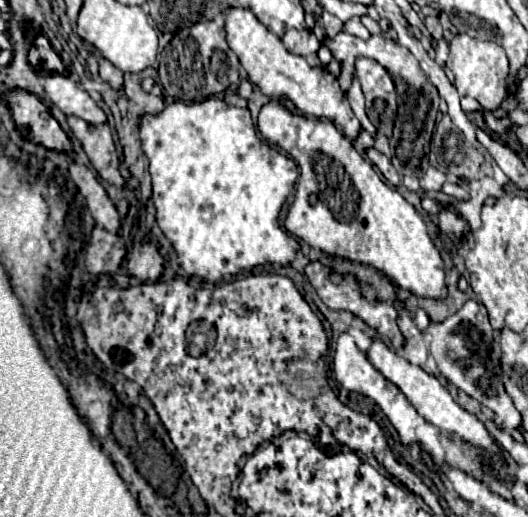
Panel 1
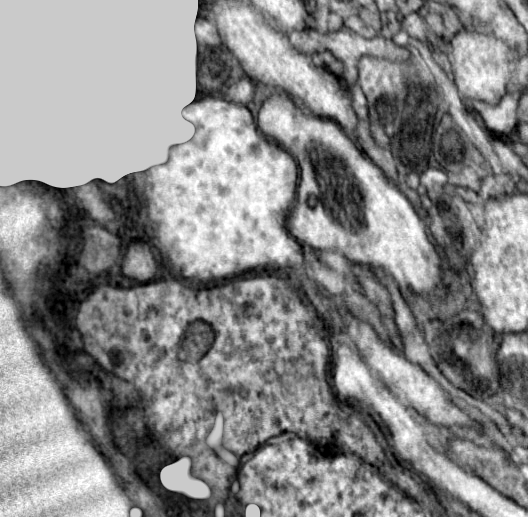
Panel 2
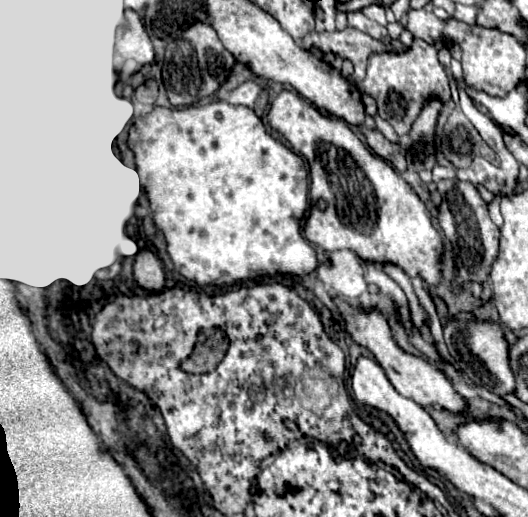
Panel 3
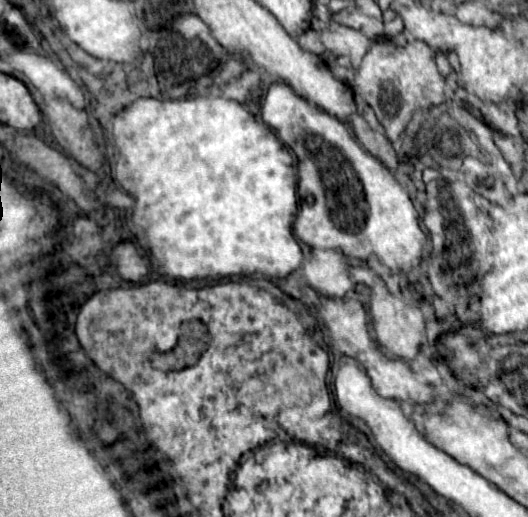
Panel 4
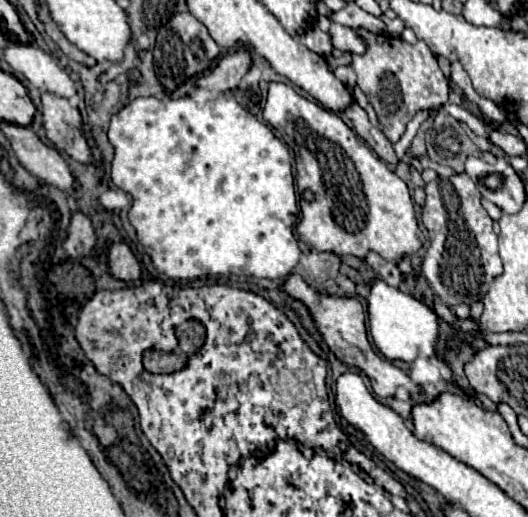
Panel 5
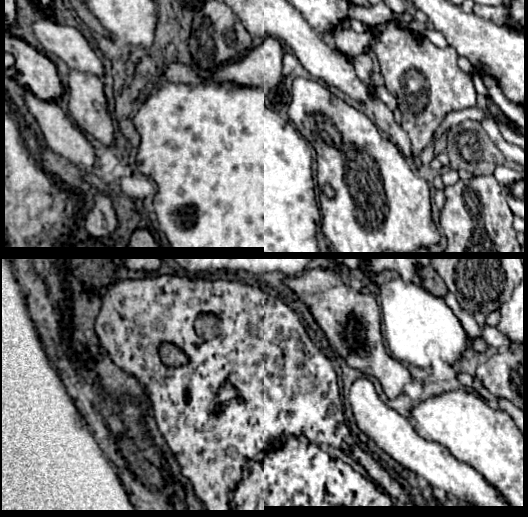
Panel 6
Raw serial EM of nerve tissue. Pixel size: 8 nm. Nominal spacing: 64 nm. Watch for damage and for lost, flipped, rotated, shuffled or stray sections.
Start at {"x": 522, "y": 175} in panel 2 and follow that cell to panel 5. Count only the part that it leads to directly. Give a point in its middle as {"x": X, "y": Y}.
{"x": 514, "y": 146}

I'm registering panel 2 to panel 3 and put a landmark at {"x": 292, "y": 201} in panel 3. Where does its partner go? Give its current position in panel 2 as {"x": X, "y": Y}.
{"x": 281, "y": 198}

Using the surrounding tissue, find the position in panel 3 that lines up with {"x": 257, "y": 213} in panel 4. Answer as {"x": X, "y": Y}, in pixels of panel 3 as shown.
{"x": 269, "y": 217}

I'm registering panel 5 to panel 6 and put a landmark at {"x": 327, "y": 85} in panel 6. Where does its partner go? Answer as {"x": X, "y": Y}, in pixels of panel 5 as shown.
{"x": 301, "y": 85}

